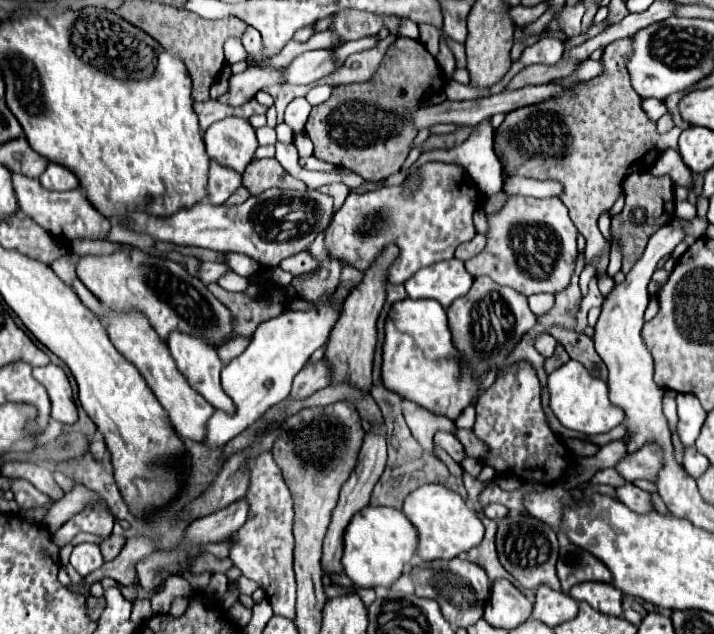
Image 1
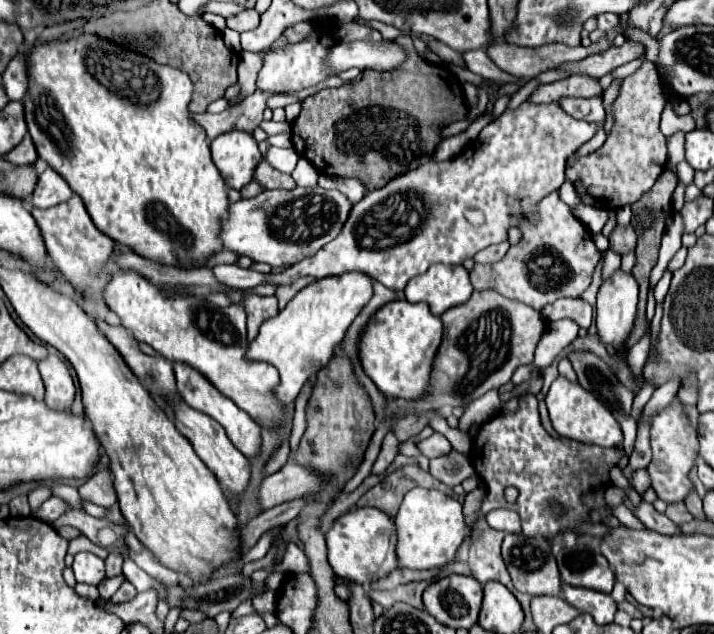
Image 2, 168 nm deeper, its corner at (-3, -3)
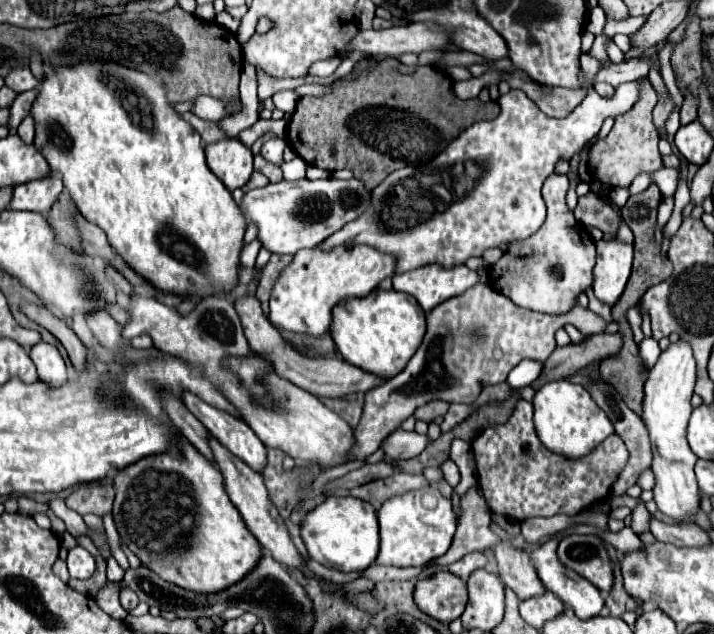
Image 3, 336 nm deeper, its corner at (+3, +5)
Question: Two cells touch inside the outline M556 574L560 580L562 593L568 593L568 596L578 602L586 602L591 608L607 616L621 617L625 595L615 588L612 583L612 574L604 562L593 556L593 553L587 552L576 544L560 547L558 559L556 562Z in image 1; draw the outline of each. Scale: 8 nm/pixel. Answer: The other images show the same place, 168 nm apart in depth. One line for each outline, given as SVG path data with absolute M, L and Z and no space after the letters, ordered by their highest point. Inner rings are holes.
M576 544L560 547L556 562L556 574L560 580L562 593L583 582L612 583L612 574L604 562Z
M583 582L569 589L568 596L578 602L586 602L591 608L607 616L621 617L625 595L613 583Z

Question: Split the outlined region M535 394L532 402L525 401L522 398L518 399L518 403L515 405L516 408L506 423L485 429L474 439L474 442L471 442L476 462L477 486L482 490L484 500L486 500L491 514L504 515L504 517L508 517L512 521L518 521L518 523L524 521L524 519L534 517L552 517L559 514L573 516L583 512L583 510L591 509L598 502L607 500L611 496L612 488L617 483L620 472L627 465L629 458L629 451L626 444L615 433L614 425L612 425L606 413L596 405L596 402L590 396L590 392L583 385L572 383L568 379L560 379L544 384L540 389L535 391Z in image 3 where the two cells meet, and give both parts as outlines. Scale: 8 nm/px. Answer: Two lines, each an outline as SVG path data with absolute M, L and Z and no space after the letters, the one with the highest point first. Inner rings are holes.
M568 379L550 381L535 391L533 423L542 444L556 455L572 460L587 457L595 447L615 432L606 413L596 405L587 388Z
M520 398L515 407L506 423L485 429L474 439L474 442L471 442L476 462L477 486L482 490L491 514L504 515L518 523L534 517L552 517L559 514L573 516L583 510L591 509L596 503L607 500L611 496L612 488L629 458L629 451L620 436L614 432L587 457L572 460L556 455L542 444L534 428L531 402Z

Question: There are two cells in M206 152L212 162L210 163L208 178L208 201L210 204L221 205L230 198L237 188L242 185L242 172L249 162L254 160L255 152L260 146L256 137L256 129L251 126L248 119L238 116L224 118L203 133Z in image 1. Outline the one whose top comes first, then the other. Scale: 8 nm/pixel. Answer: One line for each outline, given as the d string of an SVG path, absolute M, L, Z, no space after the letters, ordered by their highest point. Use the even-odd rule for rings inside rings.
M238 116L224 118L203 133L206 152L212 161L242 174L254 160L260 146L256 129L248 119Z
M217 162L210 163L208 178L208 201L221 205L242 185L242 174Z

